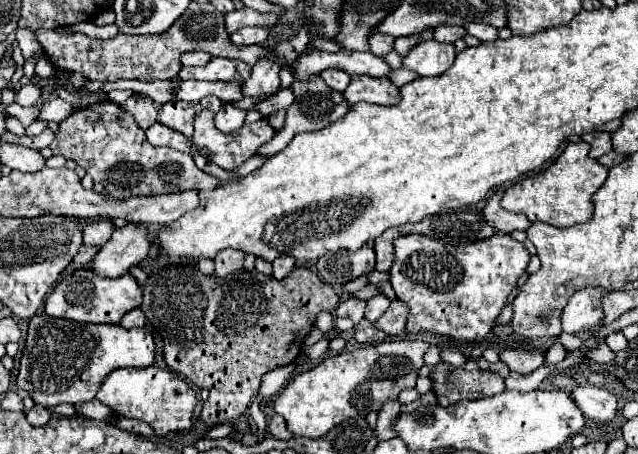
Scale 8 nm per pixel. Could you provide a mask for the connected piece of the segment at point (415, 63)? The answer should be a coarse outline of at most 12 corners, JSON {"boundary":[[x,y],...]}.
{"boundary":[[419,42],[403,66],[439,76],[455,60],[453,44]]}

